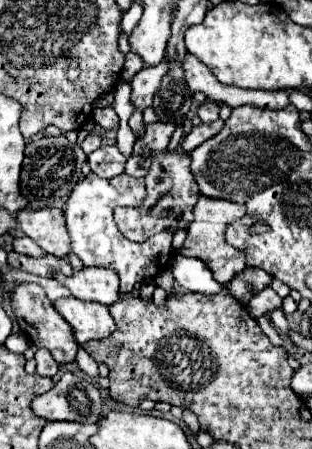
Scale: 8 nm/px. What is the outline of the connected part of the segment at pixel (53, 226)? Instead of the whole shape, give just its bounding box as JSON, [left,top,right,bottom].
[17,208,71,258]

